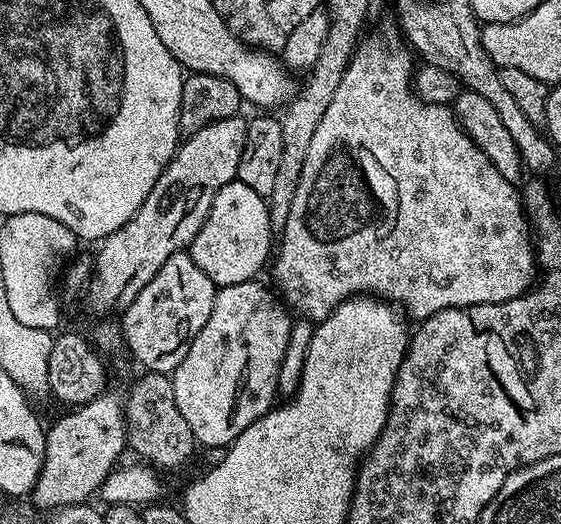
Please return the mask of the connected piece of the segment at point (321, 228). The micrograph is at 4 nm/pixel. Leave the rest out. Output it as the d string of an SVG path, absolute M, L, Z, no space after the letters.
M376 35L368 40L365 38L357 46L356 54L352 56L342 77L342 85L338 85L330 106L326 108L326 113L322 113L322 121L318 121L318 129L306 152L306 165L302 165L302 177L298 177L298 189L294 193L294 205L290 205L290 217L286 217L286 225L278 235L274 263L276 259L276 283L281 291L279 294L289 308L297 307L305 315L301 316L308 321L325 319L338 304L353 297L383 299L399 305L405 312L408 310L416 321L423 321L442 309L510 301L523 295L538 279L534 235L517 184L506 181L506 177L494 169L490 157L486 157L486 153L482 153L482 149L478 149L478 145L474 145L472 138L460 127L451 106L425 103L417 96L414 90L413 52L405 46L401 36L396 35Z

